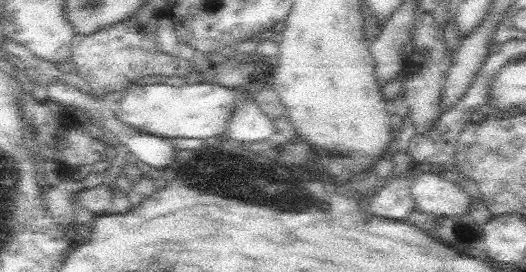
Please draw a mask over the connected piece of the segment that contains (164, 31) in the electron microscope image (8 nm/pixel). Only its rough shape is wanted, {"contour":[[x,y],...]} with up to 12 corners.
{"contour":[[169,18],[157,24],[161,52],[193,60],[195,70],[211,68],[203,52],[191,48],[175,34]]}

